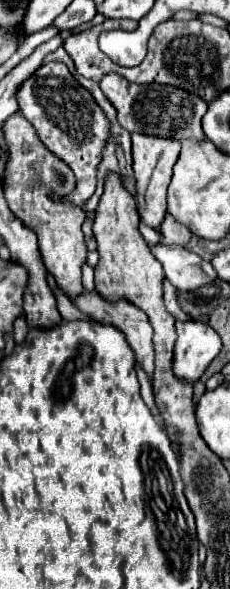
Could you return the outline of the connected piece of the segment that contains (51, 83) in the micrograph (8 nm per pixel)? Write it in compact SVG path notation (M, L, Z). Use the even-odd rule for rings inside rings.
M59 61L41 65L39 71L19 87L17 101L21 113L35 125L41 141L75 171L77 189L65 197L65 201L83 205L95 191L95 171L109 133L109 121L103 111Z

